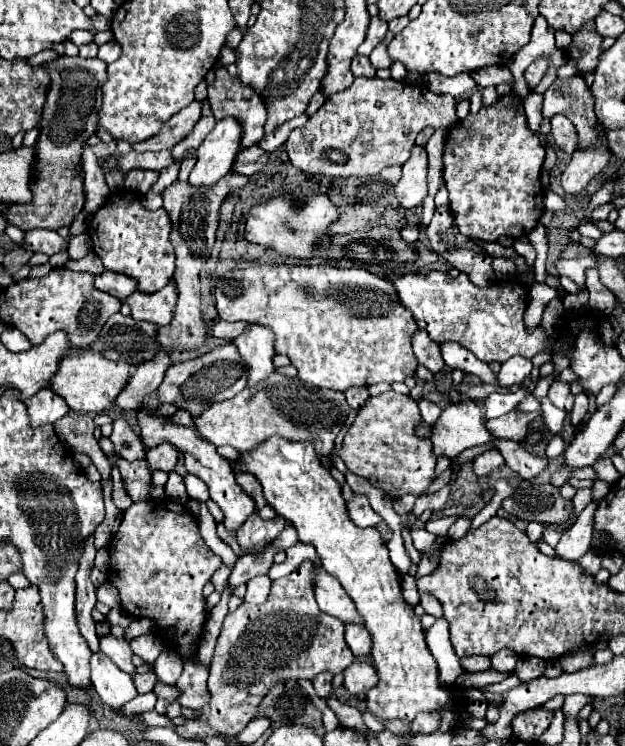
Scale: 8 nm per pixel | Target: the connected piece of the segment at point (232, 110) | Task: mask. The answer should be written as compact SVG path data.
M221 64L215 68L215 82L209 86L209 104L217 120L227 116L239 118L243 126L241 148L249 148L263 138L267 118L263 98L253 88L241 84L237 76L231 76Z

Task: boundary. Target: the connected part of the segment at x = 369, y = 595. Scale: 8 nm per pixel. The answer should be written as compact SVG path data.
M273 436L249 452L239 452L231 468L233 472L253 474L261 482L267 504L297 530L299 540L317 548L321 566L339 578L345 592L353 598L359 616L373 636L371 656L379 674L379 684L365 698L369 712L381 720L401 718L411 722L417 712L443 710L439 730L453 730L459 722L453 708L455 692L439 684L437 662L427 650L421 618L415 616L413 606L401 596L399 574L389 560L389 550L375 528L359 528L351 522L341 498L341 486L323 468L313 444Z

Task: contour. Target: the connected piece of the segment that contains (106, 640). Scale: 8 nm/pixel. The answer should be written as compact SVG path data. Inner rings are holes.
M107 634L107 636L99 638L99 644L101 644L101 652L105 656L109 656L113 660L113 664L117 664L127 674L135 674L135 666L131 662L133 652L131 652L127 640L119 640L119 638Z

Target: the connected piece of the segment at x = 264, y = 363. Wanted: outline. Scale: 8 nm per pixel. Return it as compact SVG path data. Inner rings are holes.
M249 324L243 334L239 334L233 344L239 348L241 358L249 366L249 386L265 380L273 372L273 332L261 324Z

